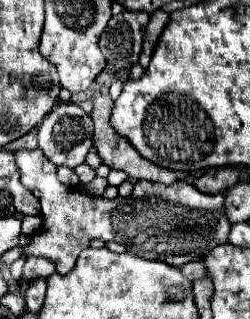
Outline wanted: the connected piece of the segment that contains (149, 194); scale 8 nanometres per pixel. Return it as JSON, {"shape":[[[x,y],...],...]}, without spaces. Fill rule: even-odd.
{"shape":[[[16,151],[16,165],[20,169],[20,181],[24,187],[36,187],[42,197],[42,227],[36,237],[22,249],[26,257],[36,255],[56,263],[56,271],[66,275],[82,249],[90,247],[92,239],[104,243],[116,241],[128,245],[128,251],[146,259],[158,259],[172,267],[180,267],[188,261],[198,261],[204,253],[212,251],[216,245],[228,241],[230,223],[222,213],[222,193],[204,195],[196,191],[194,185],[176,181],[172,185],[160,185],[150,181],[138,181],[134,193],[126,199],[104,199],[90,197],[80,189],[62,185],[56,179],[56,167],[42,155],[42,151]],[[32,165],[32,173],[30,173]],[[38,165],[38,175],[34,167]]]}

